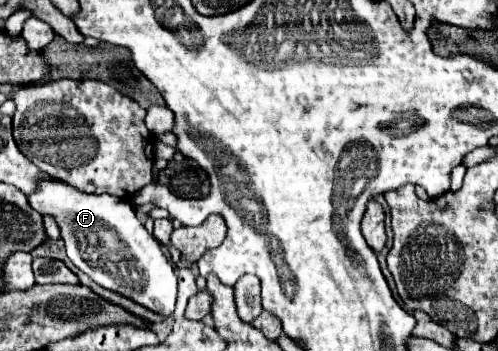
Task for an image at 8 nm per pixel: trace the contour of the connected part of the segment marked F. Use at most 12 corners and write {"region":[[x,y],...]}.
{"region":[[48,179],[28,201],[56,217],[94,283],[162,317],[174,267],[126,199]]}

